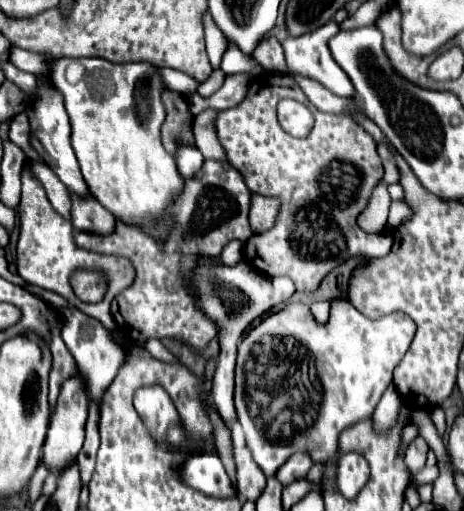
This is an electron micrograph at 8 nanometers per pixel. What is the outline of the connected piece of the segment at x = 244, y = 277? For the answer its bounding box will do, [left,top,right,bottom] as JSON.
[195,260,295,426]

